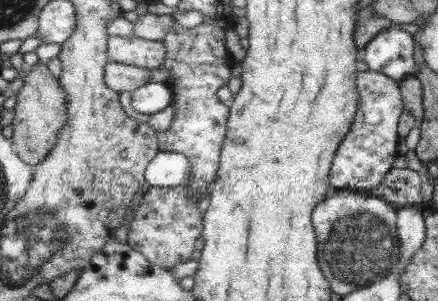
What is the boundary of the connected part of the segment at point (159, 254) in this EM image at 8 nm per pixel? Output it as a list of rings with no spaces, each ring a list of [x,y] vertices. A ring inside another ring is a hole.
[[[150,186],[142,195],[142,202],[133,210],[126,244],[143,253],[150,263],[170,271],[177,264],[190,260],[194,242],[204,228],[202,219],[196,208],[196,195],[190,189]]]

